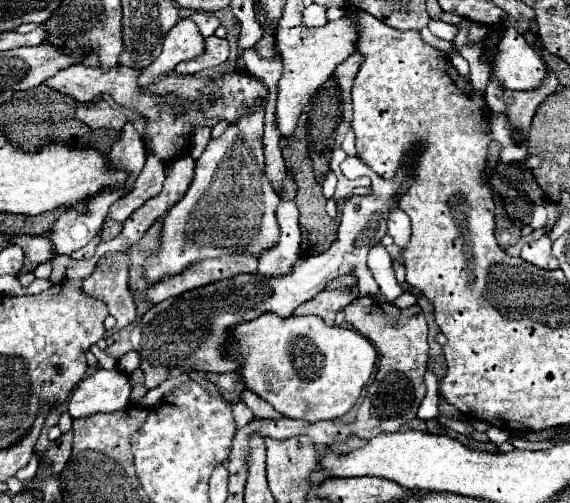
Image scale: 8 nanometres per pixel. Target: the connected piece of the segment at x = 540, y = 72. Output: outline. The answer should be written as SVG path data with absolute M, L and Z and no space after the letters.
M508 28L498 44L498 56L494 62L494 76L490 78L486 94L484 94L486 104L494 113L505 113L506 106L502 101L504 88L508 88L508 90L536 90L544 84L546 78L548 78L548 68L542 60L542 56L524 40L524 36L516 28Z

